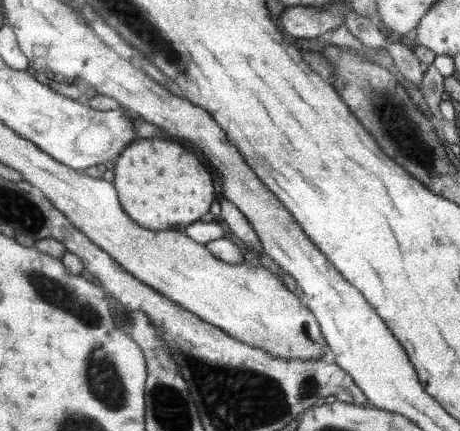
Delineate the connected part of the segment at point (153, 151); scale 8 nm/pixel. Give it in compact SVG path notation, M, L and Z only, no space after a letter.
M166 137L140 138L122 149L114 161L114 187L124 212L138 225L154 231L179 229L200 220L216 199L214 175L182 143Z

